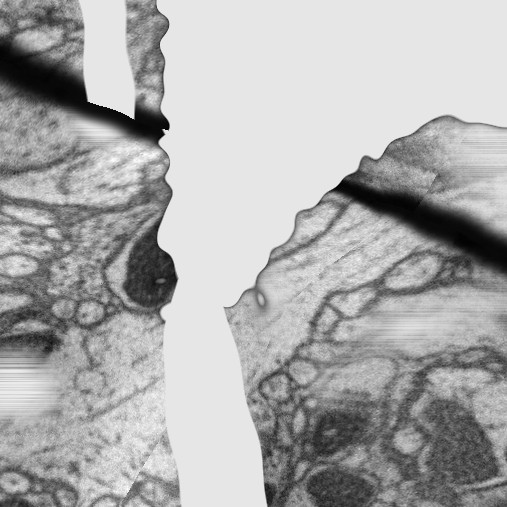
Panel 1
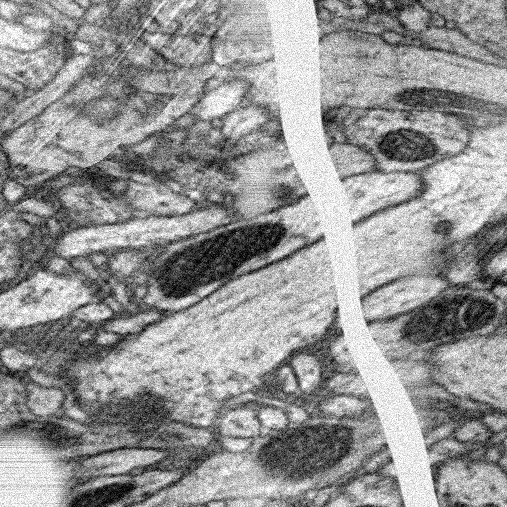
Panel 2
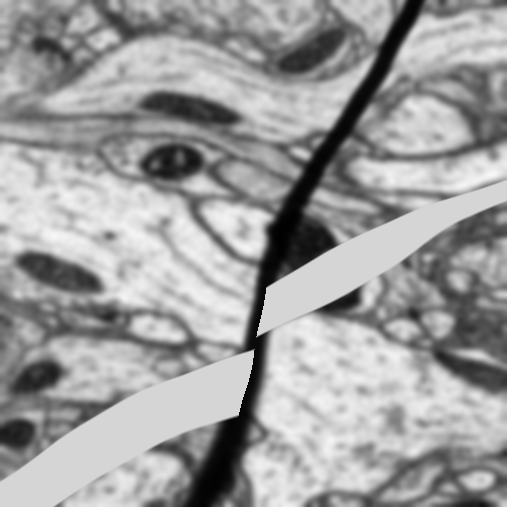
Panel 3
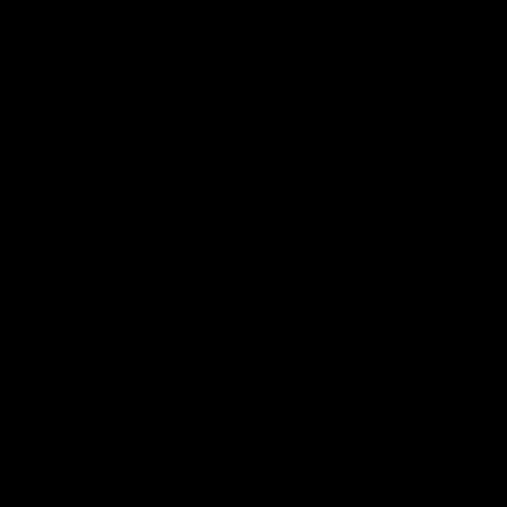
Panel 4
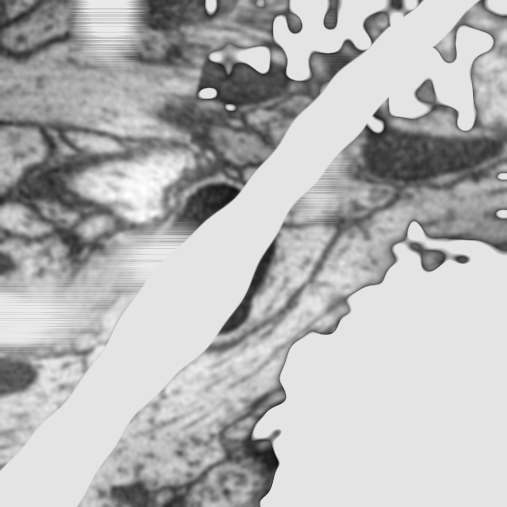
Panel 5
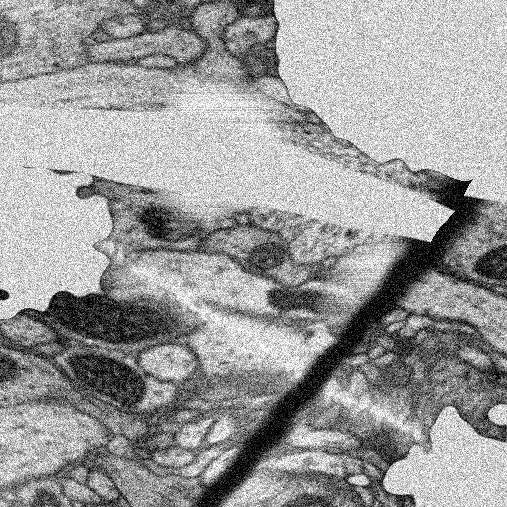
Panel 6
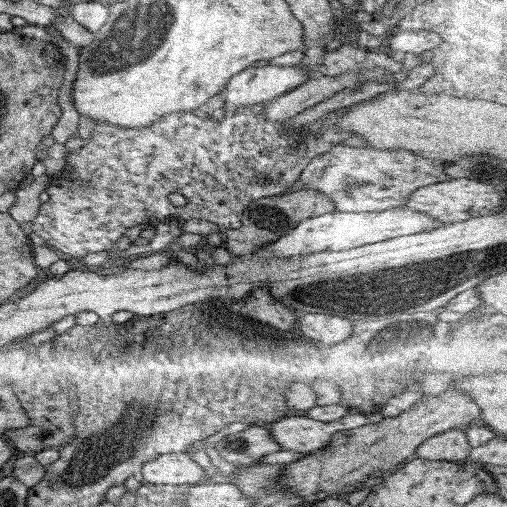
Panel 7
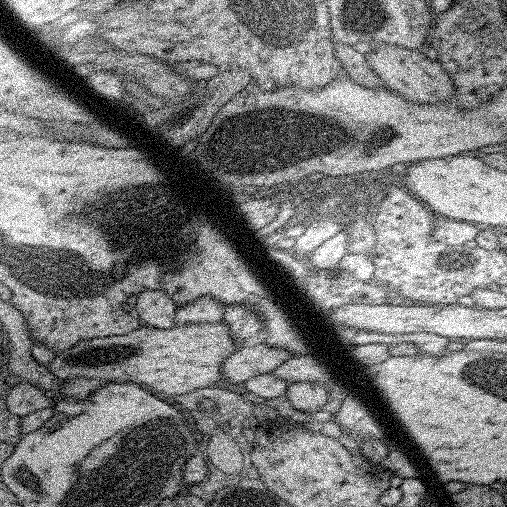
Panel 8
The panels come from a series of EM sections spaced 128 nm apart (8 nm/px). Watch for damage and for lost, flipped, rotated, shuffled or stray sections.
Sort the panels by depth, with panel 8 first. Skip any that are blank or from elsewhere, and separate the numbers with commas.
8, 5, 1, 3, 2, 6, 7

